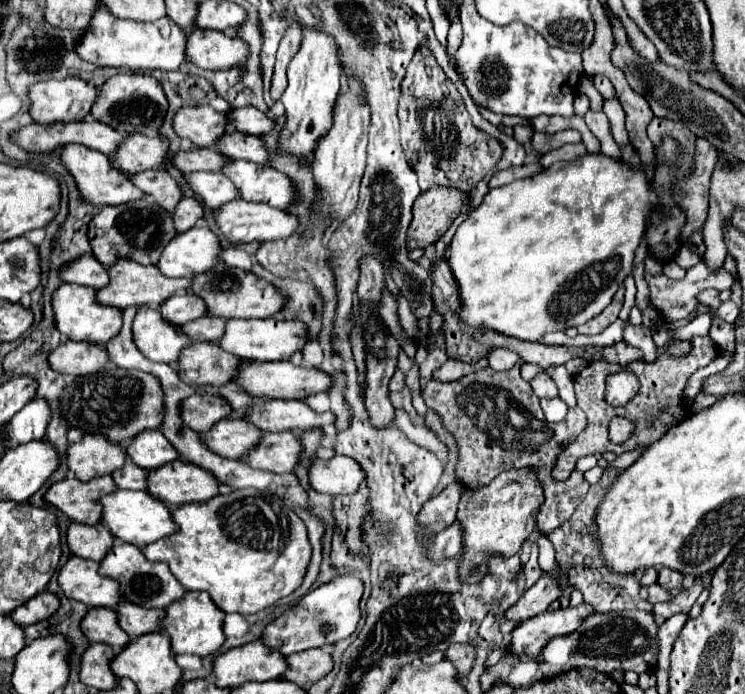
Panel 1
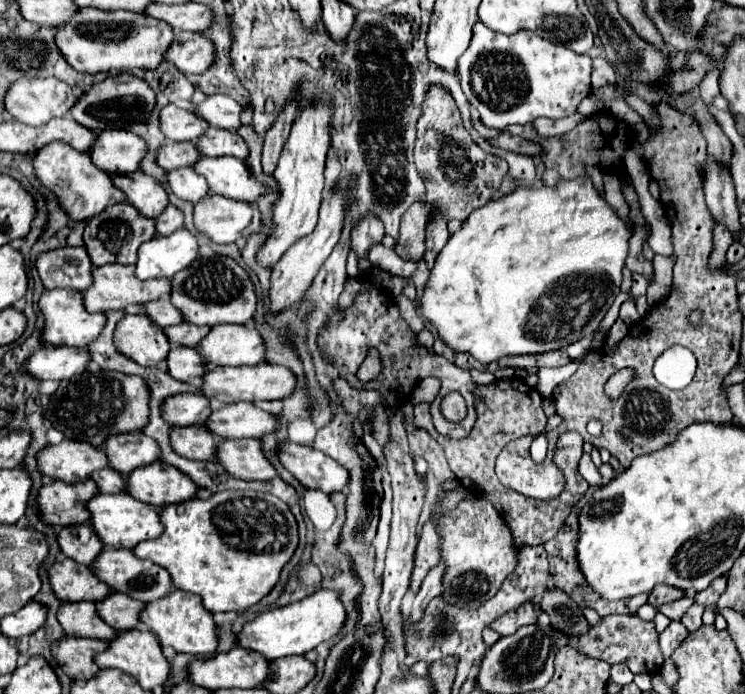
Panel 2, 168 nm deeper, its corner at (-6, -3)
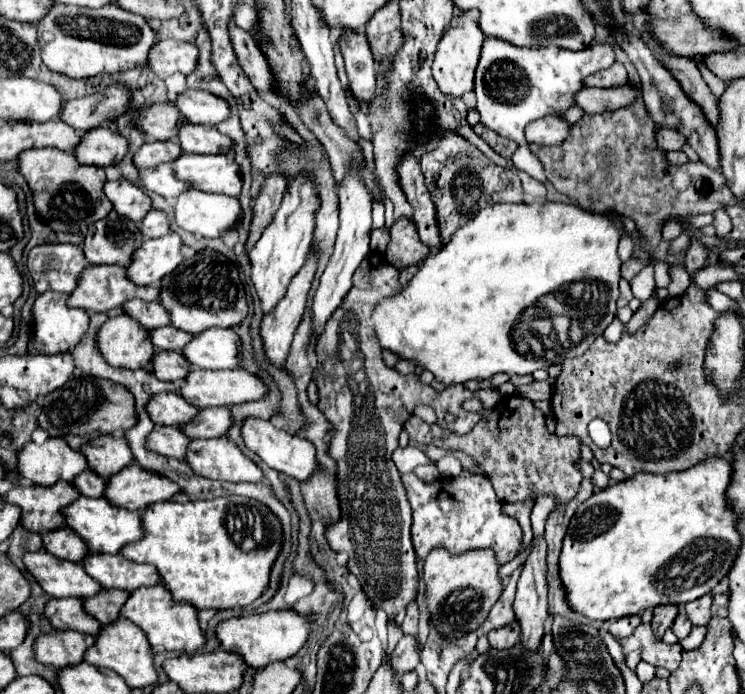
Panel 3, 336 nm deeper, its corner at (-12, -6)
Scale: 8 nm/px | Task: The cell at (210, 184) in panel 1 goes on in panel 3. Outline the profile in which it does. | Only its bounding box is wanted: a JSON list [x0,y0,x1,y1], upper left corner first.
[140,164,188,200]

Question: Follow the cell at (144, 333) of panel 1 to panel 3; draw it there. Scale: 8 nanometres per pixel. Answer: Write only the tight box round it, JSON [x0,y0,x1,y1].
[96,314,154,368]

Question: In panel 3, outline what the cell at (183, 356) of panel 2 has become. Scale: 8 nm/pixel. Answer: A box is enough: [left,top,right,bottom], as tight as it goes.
[150,352,190,382]

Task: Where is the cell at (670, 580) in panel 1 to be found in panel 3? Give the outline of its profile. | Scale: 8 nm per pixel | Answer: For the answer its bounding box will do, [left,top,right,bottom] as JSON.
[652,606,678,640]

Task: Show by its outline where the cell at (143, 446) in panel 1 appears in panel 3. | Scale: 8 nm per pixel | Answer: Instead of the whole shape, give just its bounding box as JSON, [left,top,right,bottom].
[80,436,132,478]

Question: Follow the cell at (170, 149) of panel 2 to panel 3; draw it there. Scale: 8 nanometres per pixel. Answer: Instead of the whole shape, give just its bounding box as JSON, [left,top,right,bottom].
[132,140,180,168]

